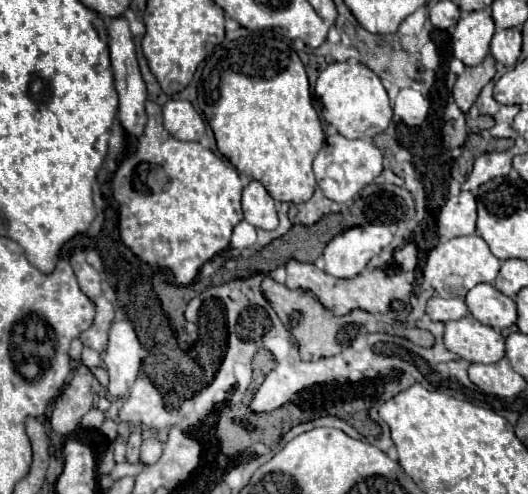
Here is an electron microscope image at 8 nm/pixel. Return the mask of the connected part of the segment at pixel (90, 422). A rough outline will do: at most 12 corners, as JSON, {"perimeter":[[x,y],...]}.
{"perimeter":[[93,407],[81,419],[81,427],[99,429],[105,421],[103,411]]}

